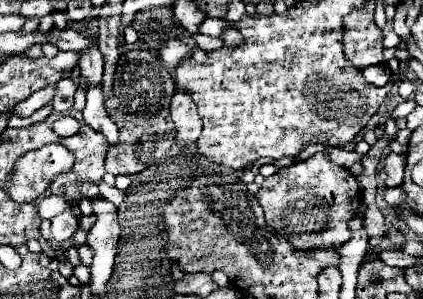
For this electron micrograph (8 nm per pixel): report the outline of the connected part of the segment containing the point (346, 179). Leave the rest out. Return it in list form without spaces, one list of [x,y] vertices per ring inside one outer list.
[[[317,153],[307,161],[293,163],[291,167],[279,169],[273,177],[267,177],[255,193],[255,199],[263,207],[267,223],[291,221],[291,229],[283,231],[293,247],[301,251],[337,249],[351,237],[349,221],[361,207],[361,189],[349,169],[335,165],[327,153]]]

